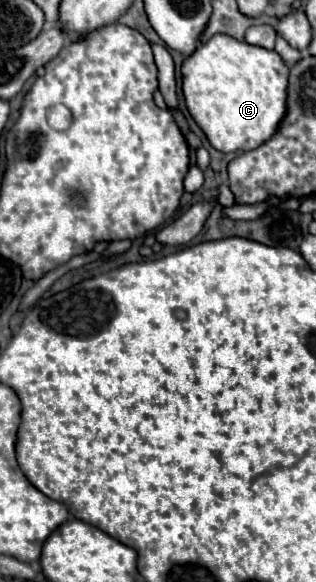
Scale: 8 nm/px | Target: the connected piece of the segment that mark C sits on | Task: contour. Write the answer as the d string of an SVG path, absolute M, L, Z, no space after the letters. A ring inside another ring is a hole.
M216 34L182 64L182 90L196 124L220 152L248 152L264 144L286 116L288 66L276 50Z

